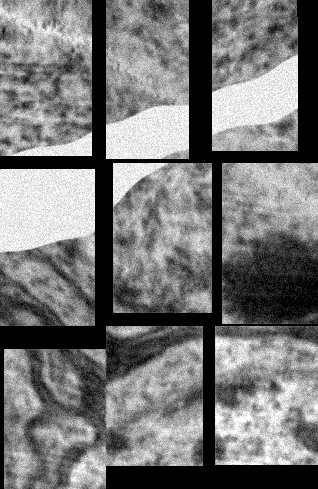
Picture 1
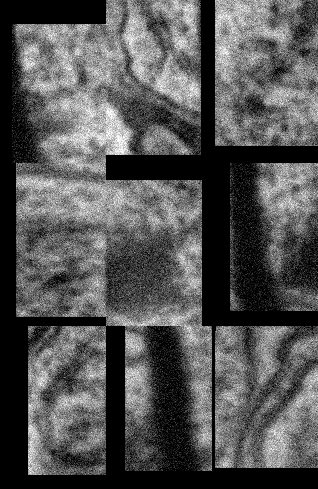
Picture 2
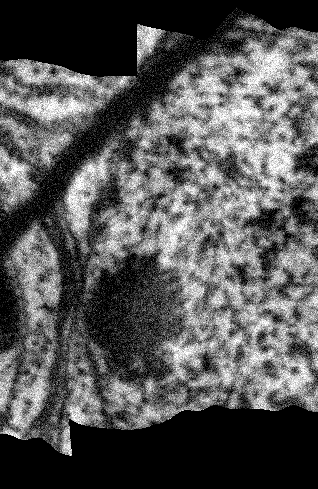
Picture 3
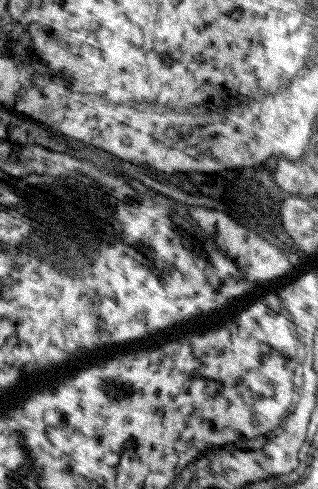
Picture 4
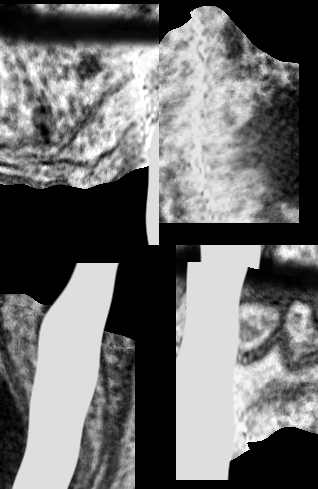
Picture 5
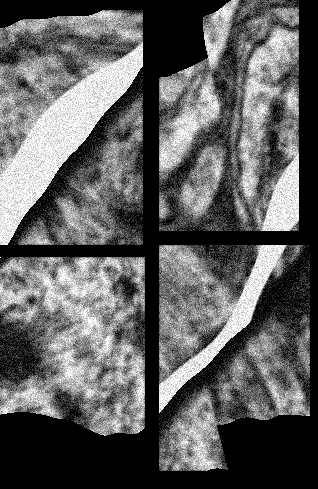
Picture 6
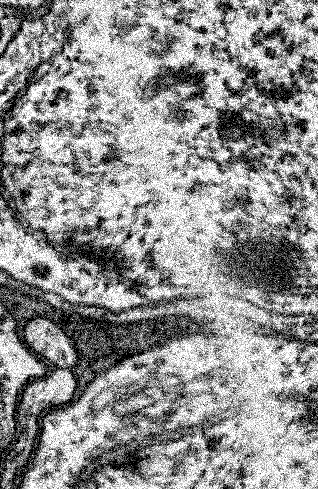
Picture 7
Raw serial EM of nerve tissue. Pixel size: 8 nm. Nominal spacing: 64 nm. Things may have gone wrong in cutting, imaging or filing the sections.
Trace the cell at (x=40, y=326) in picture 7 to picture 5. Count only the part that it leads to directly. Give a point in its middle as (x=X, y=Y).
(x=250, y=326)

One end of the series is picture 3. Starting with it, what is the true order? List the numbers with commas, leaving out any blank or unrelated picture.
3, 1, 5, 4, 2, 6, 7

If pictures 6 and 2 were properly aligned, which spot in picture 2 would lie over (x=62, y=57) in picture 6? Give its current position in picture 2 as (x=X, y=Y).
(x=84, y=426)

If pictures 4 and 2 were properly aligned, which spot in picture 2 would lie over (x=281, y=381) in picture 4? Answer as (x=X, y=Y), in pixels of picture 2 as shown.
(x=58, y=433)

